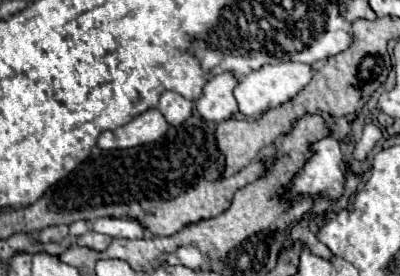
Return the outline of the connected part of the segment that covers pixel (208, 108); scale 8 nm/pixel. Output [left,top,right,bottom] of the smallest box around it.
[196,74,238,122]

